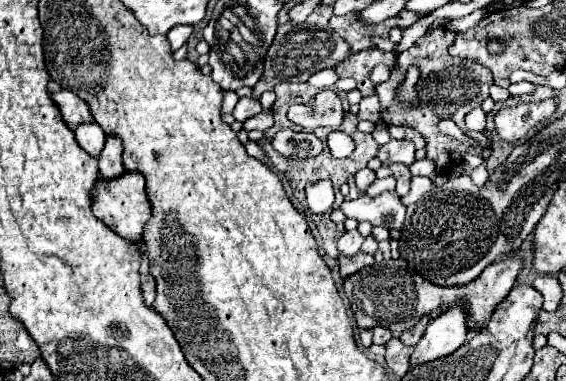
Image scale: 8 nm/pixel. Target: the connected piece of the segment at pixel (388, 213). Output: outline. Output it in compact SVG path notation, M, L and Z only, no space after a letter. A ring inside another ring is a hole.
M395 190L379 196L363 194L357 200L347 200L341 204L341 210L347 218L355 218L359 222L367 220L373 226L383 226L389 230L401 230L405 222L405 208L407 206L401 202L401 196Z

